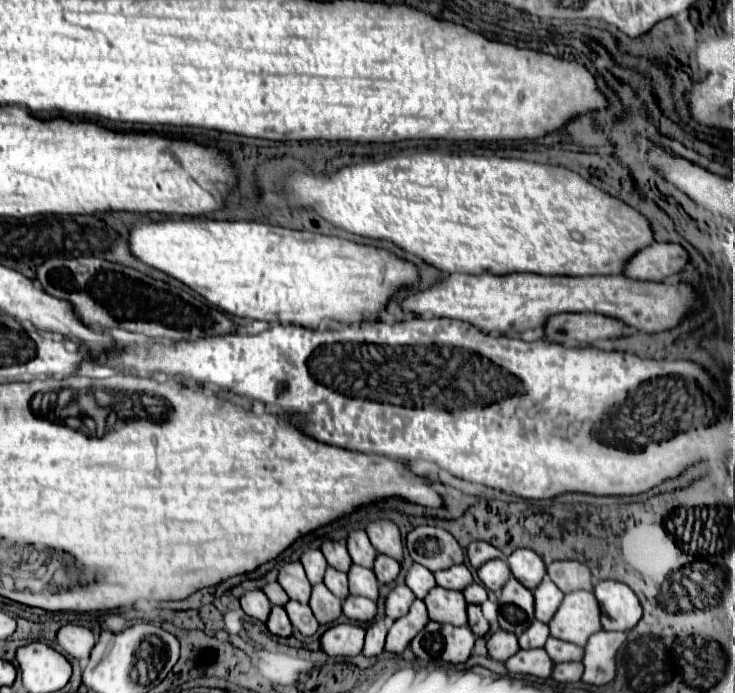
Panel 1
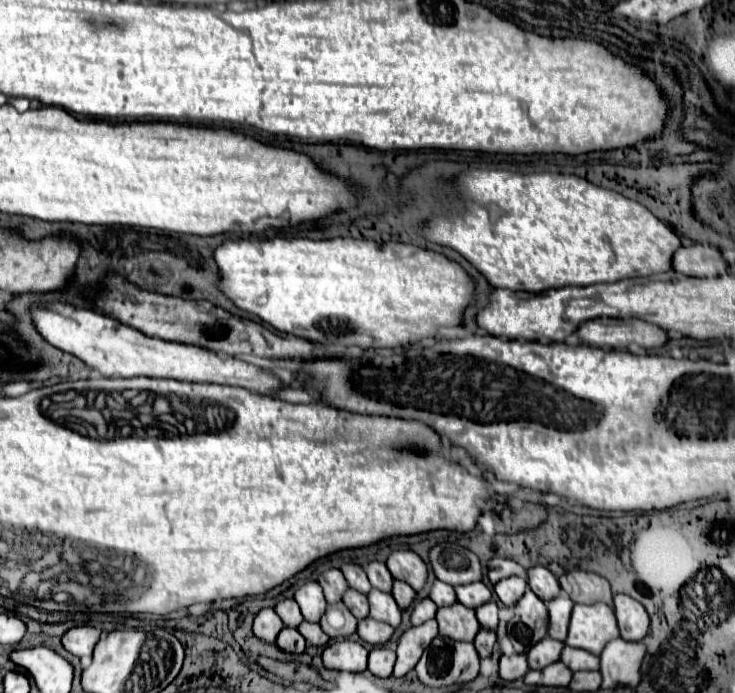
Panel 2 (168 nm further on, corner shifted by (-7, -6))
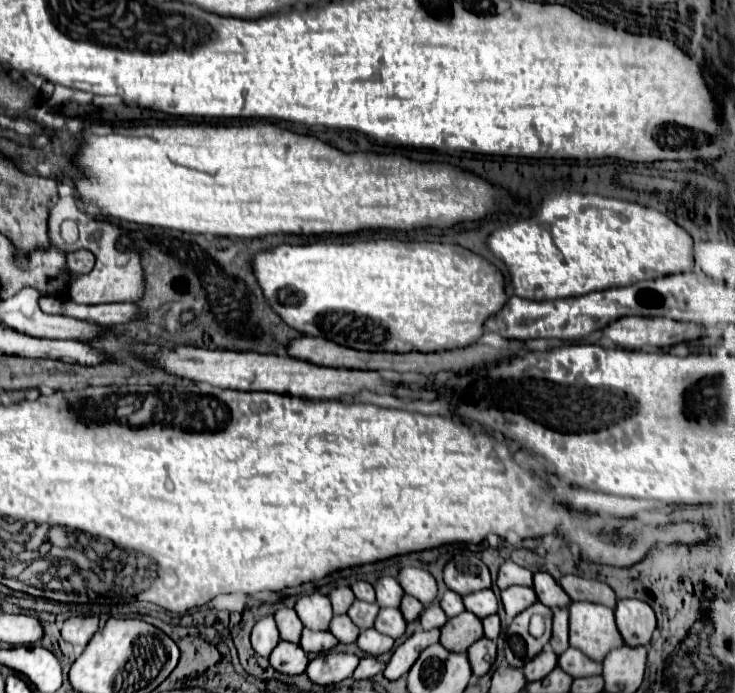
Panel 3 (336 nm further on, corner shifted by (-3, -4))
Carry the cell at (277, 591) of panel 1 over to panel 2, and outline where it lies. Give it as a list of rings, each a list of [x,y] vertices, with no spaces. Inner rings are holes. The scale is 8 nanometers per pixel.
[[[284,599],[284,601],[280,601],[280,603],[276,605],[276,613],[280,615],[280,619],[284,621],[286,627],[298,627],[298,625],[304,621],[304,617],[302,617],[302,613],[300,613],[300,607],[298,607],[298,603],[296,603],[294,599]]]

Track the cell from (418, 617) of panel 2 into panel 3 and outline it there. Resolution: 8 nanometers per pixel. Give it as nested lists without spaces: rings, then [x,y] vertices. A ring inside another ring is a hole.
[[[430,605],[430,607],[426,607],[424,611],[422,611],[422,615],[420,615],[420,625],[422,625],[422,629],[434,629],[434,627],[442,627],[444,623],[446,623],[446,613],[440,609],[440,605],[436,607],[436,605]]]

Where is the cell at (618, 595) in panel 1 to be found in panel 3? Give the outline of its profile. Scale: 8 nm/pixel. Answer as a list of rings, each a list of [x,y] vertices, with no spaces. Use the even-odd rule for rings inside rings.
[[[620,599],[616,605],[616,625],[626,645],[648,645],[656,629],[656,617],[648,603]]]

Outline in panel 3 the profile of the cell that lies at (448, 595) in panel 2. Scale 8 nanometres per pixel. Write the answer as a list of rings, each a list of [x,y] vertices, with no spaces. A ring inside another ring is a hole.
[[[450,589],[442,595],[442,599],[440,599],[438,603],[440,603],[440,607],[444,609],[444,613],[446,613],[448,617],[454,617],[454,615],[458,615],[458,613],[462,613],[462,611],[464,611],[462,597],[460,597],[458,593],[450,591]]]

